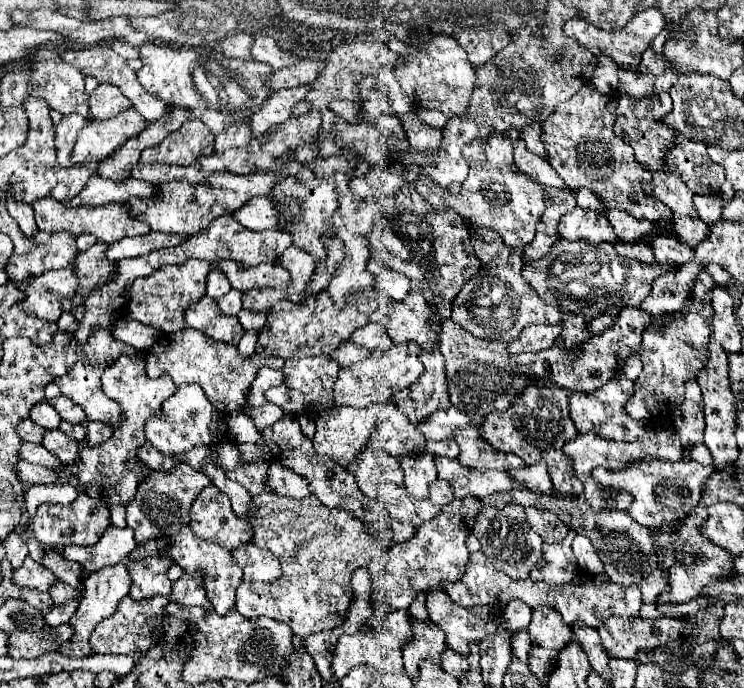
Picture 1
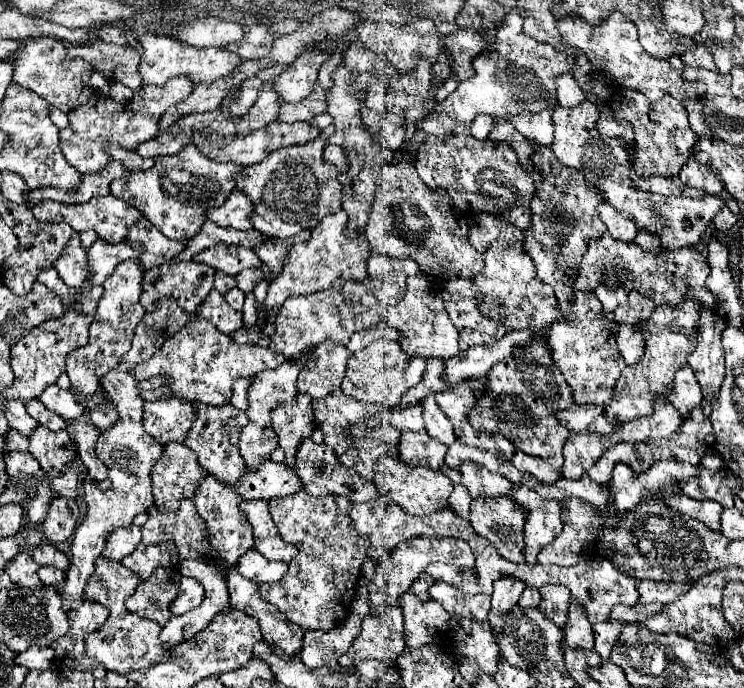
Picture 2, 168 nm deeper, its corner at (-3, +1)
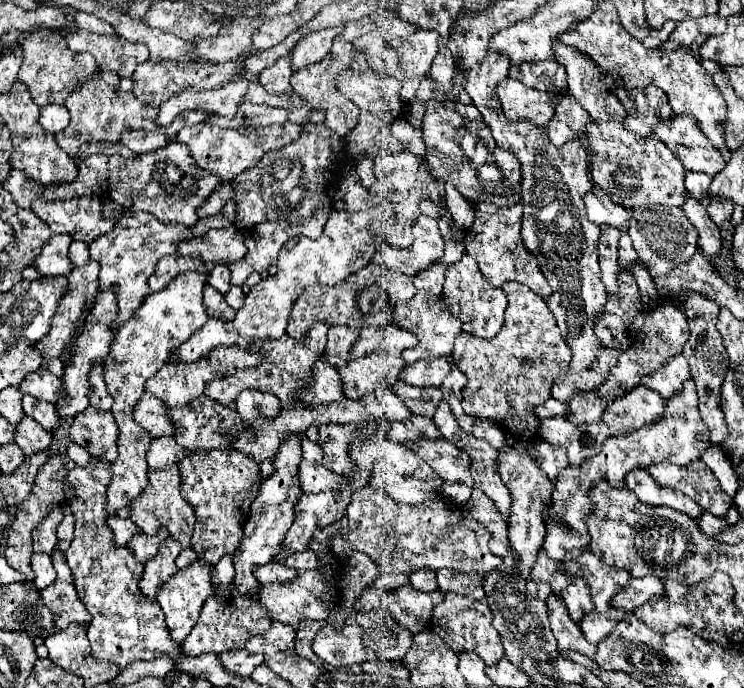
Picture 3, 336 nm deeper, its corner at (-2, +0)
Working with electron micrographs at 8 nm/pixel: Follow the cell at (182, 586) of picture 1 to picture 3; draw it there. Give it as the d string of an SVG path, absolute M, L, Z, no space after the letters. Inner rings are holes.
M196 560L194 564L190 564L184 570L178 570L172 576L172 580L168 580L166 584L162 584L158 588L156 600L158 600L158 604L162 606L162 610L166 614L166 624L170 628L170 636L176 644L180 644L190 634L190 630L196 626L198 616L202 612L202 606L204 606L204 602L210 594L214 594L212 564L206 564L206 562L200 562L200 560Z

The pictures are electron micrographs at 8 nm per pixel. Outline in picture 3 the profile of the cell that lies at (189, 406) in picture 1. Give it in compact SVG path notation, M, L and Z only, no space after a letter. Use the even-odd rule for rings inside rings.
M144 392L144 396L134 406L134 420L146 432L150 432L150 436L172 436L174 428L166 416L166 410L168 406L160 398Z

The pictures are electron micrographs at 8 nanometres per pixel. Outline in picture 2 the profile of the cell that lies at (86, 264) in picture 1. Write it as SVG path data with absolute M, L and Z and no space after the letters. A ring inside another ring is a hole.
M79 233L69 239L65 247L65 255L55 263L55 269L59 269L59 277L69 287L87 287L91 279L91 271L87 267L87 249L79 243Z

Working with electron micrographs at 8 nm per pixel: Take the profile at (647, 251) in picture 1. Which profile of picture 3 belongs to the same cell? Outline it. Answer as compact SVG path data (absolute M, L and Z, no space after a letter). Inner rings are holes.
M594 186L592 192L584 196L584 204L588 210L588 218L594 224L616 224L616 228L626 226L628 212L620 208L618 204L614 204L612 198L604 190Z

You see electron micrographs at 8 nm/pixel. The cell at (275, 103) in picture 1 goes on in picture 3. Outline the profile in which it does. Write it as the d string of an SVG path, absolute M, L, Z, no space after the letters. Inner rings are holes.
M336 26L336 28L316 30L316 32L310 32L304 38L300 38L300 42L294 46L292 68L298 70L298 68L302 68L306 64L320 62L330 52L332 38L336 38L342 30L344 30L344 26Z

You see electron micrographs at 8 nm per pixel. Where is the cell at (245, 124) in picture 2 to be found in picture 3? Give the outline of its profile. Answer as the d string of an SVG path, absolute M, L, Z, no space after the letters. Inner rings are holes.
M292 54L282 56L280 60L276 60L272 66L264 68L260 72L260 82L262 86L272 92L272 94L284 94L290 92L290 76L292 76Z

